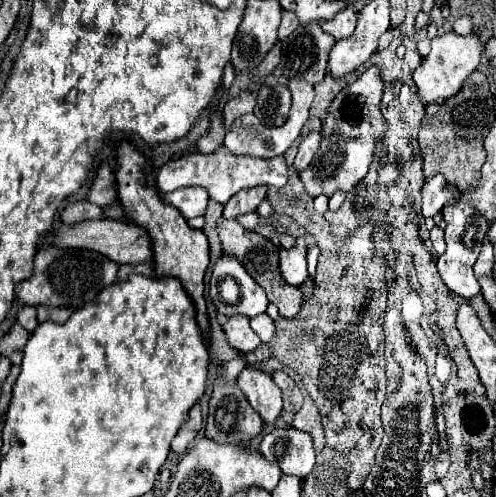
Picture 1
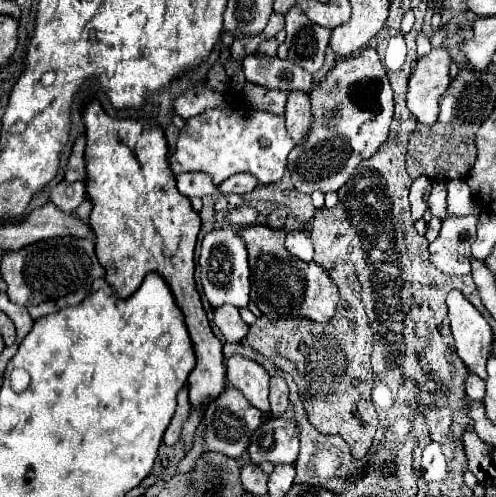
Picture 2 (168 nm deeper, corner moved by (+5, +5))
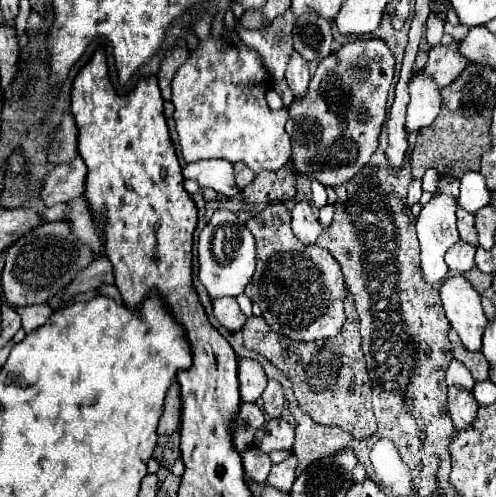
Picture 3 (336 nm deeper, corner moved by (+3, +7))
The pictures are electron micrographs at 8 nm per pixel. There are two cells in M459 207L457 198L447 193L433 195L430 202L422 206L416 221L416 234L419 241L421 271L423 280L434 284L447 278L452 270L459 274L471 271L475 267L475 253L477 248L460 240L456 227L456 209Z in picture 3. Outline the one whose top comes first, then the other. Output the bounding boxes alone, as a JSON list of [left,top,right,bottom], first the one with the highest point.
[[416,192,461,284],[445,240,477,275]]

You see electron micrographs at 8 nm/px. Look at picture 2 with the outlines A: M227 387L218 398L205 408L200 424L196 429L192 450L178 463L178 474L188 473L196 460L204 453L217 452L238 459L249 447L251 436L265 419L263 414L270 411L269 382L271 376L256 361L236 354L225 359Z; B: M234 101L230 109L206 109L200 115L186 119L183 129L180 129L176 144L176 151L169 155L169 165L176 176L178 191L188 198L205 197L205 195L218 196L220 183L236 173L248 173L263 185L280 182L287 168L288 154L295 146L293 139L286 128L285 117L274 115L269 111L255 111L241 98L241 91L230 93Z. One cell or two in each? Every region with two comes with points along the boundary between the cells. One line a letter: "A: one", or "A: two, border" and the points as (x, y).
A: two, border (228, 385), (234, 386), (239, 390), (262, 414)
B: two, border (176, 176), (182, 172), (202, 170), (219, 185)

